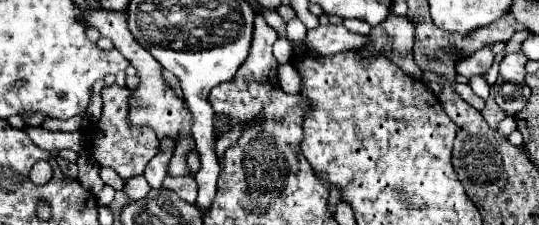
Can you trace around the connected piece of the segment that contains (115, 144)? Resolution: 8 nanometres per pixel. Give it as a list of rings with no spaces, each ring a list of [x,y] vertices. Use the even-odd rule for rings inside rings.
[[[116,83],[112,87],[102,89],[102,117],[98,121],[98,131],[94,135],[86,133],[86,143],[90,155],[100,163],[100,167],[112,167],[124,181],[136,175],[142,175],[146,163],[156,155],[158,151],[158,137],[154,137],[152,129],[136,129],[128,123],[130,115],[130,97],[132,91],[128,87],[118,87]]]

